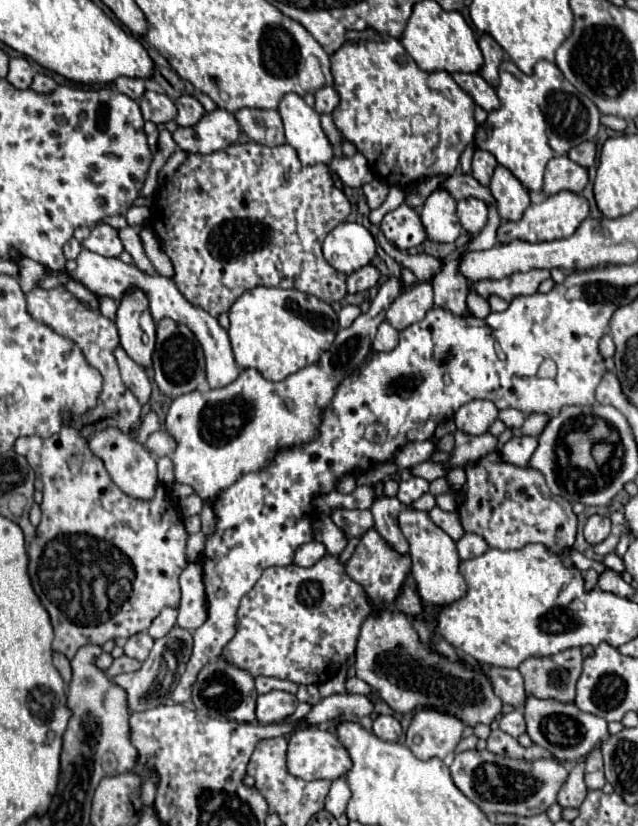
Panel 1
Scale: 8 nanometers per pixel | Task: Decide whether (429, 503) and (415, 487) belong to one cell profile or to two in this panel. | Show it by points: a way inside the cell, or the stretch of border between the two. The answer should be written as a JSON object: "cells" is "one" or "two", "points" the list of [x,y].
{"cells":"two","points":[[410,507],[413,501],[419,500],[419,497],[422,497],[425,493],[429,492]]}

